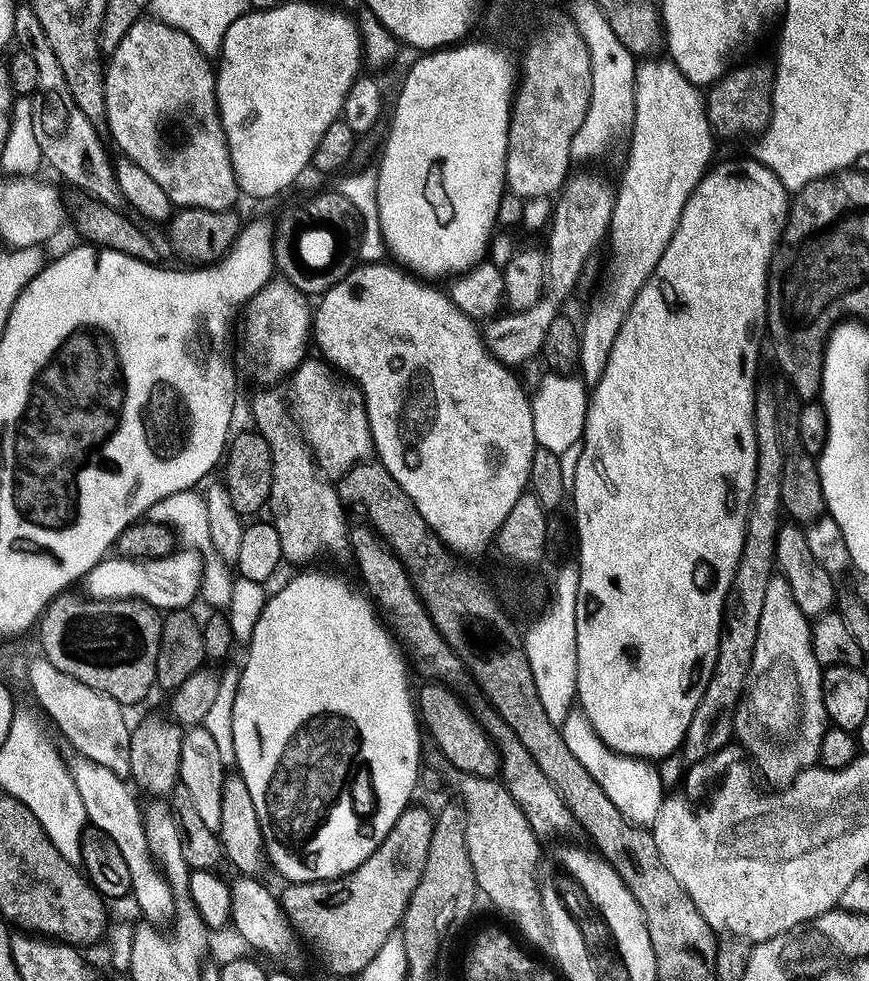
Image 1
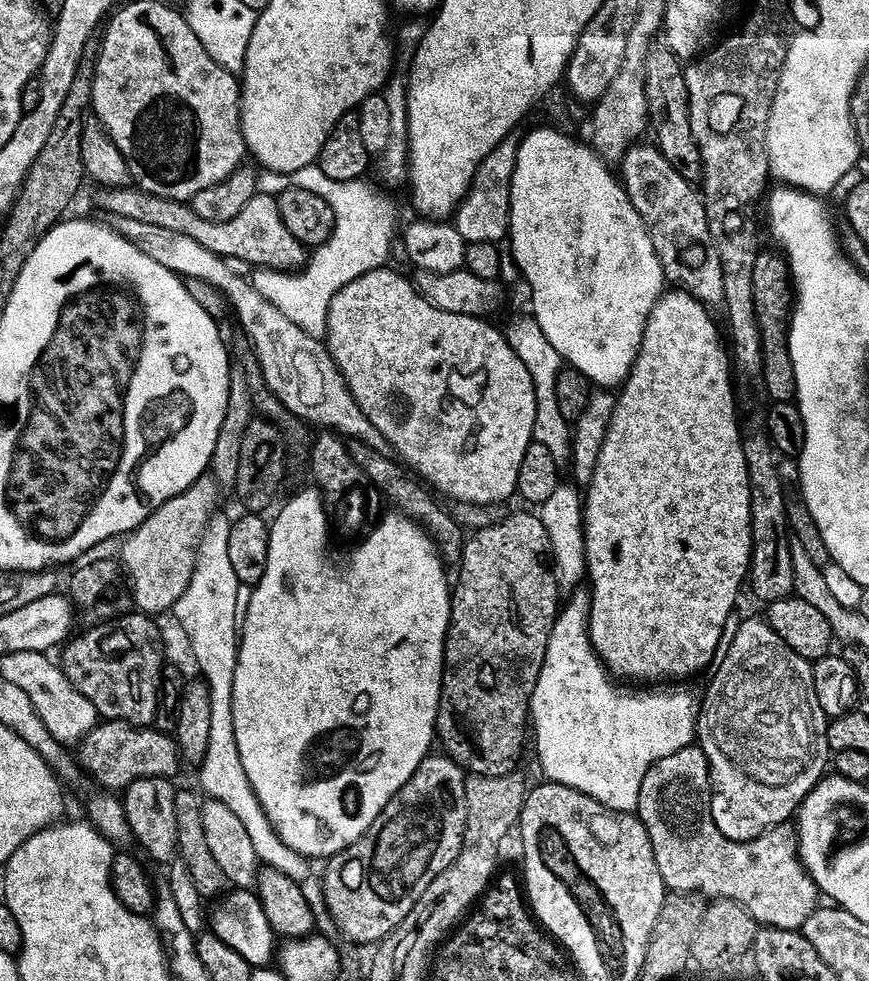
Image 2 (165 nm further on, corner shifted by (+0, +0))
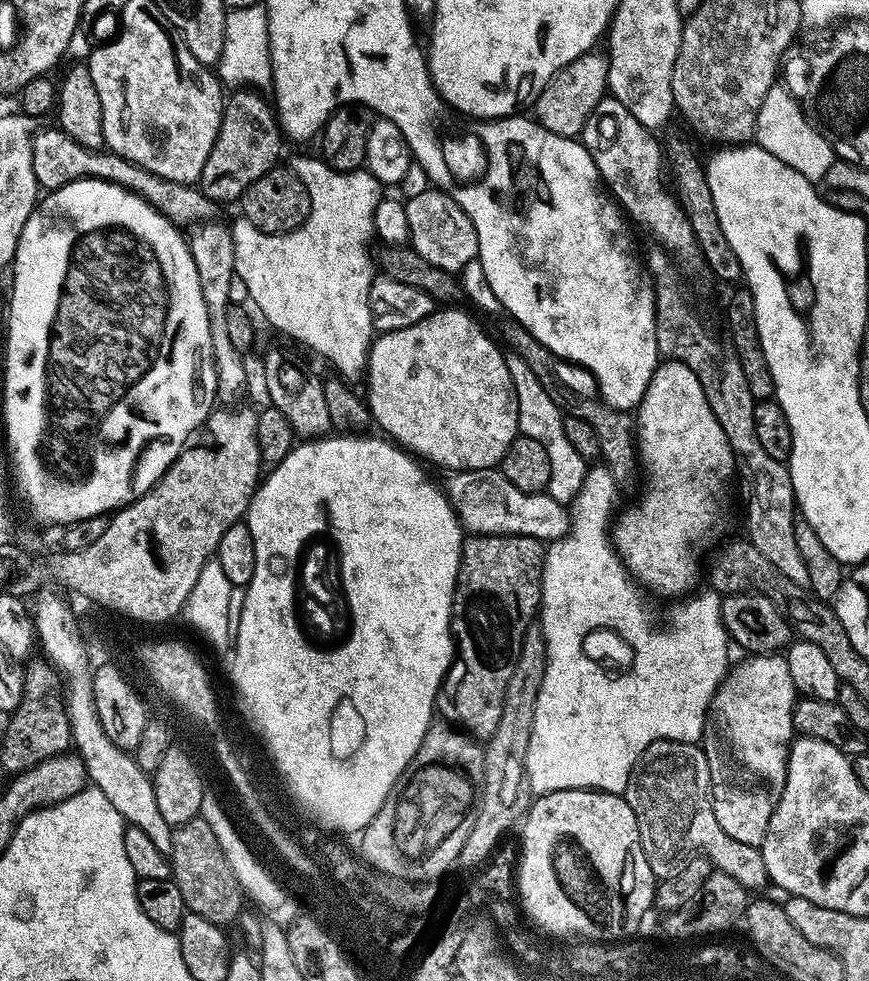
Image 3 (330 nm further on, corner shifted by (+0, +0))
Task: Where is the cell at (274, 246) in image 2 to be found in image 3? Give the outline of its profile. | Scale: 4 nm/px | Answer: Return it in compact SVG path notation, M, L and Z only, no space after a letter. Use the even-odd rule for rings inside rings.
M56 126L46 129L45 132L35 133L32 161L34 178L41 189L60 188L71 180L109 180L111 184L120 184L126 190L138 194L147 204L154 206L154 210L161 212L171 224L177 226L200 226L211 221L218 208L217 201L202 195L199 187L158 178L158 174L150 174L150 170L116 155L115 152L83 148L78 142L74 142L74 138L70 138L70 134L60 131Z

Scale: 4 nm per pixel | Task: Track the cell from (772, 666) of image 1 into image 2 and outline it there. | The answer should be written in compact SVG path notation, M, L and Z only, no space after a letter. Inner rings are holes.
M767 619L744 620L736 628L736 633L727 641L722 655L715 661L711 669L712 677L708 680L708 685L704 688L704 696L699 697L698 711L696 713L696 736L698 737L698 746L708 758L708 775L710 777L710 787L712 790L712 801L710 810L714 818L714 826L726 834L726 838L731 840L752 840L755 836L761 836L768 828L776 824L783 824L791 821L795 817L799 806L810 794L812 787L818 783L825 775L826 769L830 764L830 749L828 746L828 726L829 717L826 716L819 705L818 694L815 692L814 664L802 654L798 654L784 639L778 635Z

